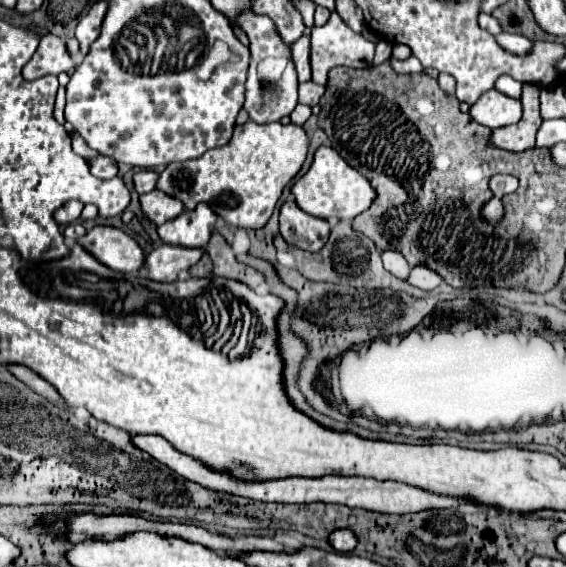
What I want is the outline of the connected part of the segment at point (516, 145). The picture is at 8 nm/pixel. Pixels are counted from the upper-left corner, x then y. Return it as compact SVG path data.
M524 85L520 101L524 109L522 119L516 125L492 129L490 143L494 147L508 151L526 151L530 147L535 147L536 132L542 123L538 109L538 87Z

